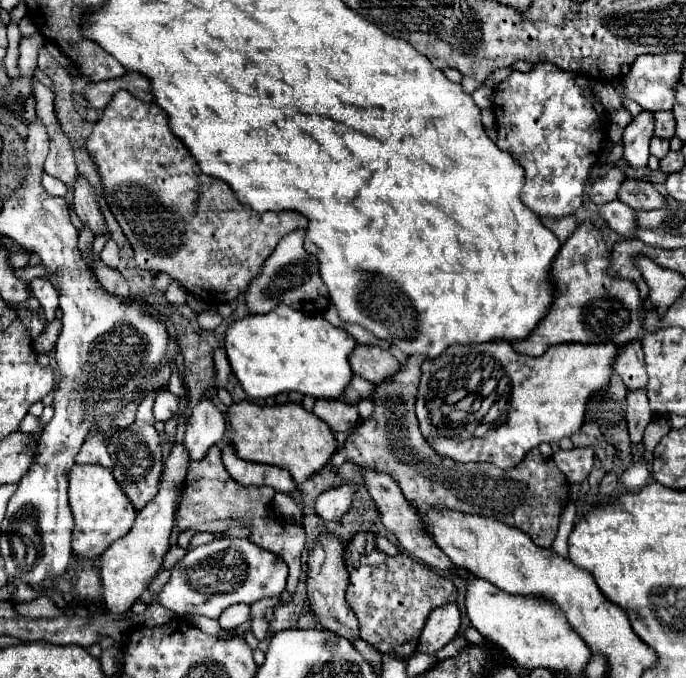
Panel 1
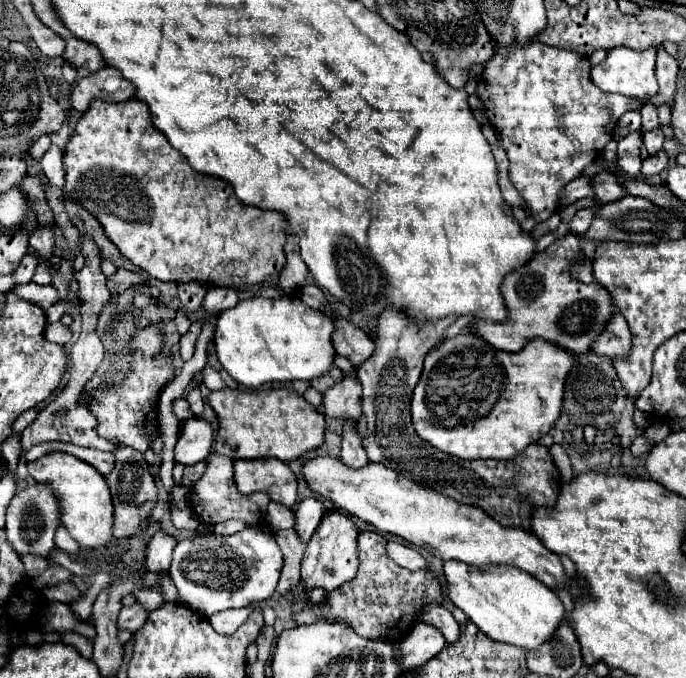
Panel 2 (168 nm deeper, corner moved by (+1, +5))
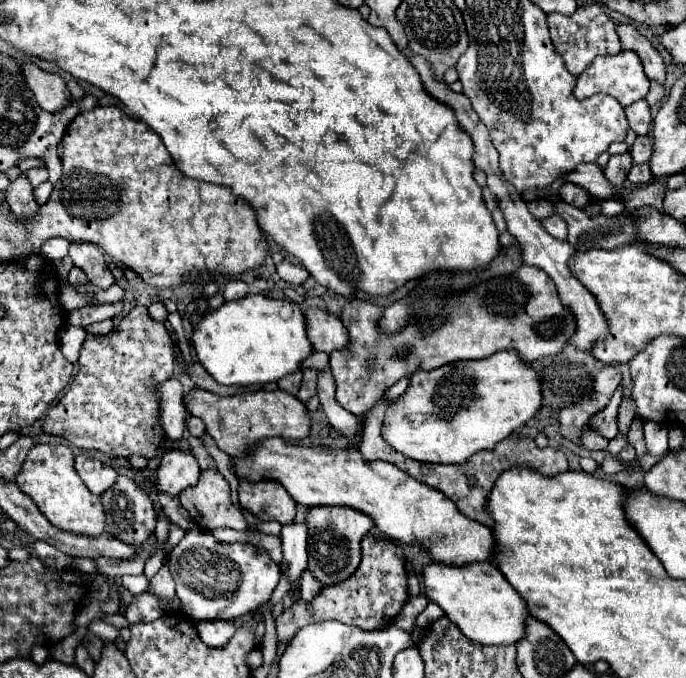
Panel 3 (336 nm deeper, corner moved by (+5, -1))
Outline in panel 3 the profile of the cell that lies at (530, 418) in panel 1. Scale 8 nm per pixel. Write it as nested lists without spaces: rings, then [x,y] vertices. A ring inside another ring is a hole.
[[[495,352],[483,360],[459,360],[411,376],[409,388],[385,416],[383,438],[419,462],[463,464],[481,450],[491,450],[529,420],[543,406],[541,380],[517,352]]]

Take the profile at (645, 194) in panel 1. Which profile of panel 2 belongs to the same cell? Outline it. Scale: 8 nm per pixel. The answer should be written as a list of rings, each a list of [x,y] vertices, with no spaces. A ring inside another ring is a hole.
[[[597,172],[597,174],[591,176],[591,180],[593,180],[593,192],[595,192],[595,198],[597,198],[601,204],[619,200],[619,198],[625,194],[625,188],[615,180],[613,174]]]

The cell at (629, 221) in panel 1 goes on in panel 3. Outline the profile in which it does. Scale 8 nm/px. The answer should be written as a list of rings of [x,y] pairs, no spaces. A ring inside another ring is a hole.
[[[553,214],[549,218],[543,220],[543,226],[545,230],[553,236],[553,238],[559,238],[559,240],[567,240],[567,234],[569,234],[569,228],[567,228],[567,222],[559,216],[559,214]]]

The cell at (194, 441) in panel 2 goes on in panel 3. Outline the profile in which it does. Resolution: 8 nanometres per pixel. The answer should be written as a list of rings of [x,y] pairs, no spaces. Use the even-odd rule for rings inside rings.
[[[169,450],[161,458],[155,484],[159,492],[167,492],[175,496],[175,494],[181,494],[187,486],[197,484],[199,474],[201,470],[193,452]]]

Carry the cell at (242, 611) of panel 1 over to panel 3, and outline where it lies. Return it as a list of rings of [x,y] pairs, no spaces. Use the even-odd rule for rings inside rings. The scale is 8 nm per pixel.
[[[211,620],[211,622],[197,622],[197,630],[207,646],[219,648],[225,646],[229,638],[233,638],[237,628],[229,620]]]

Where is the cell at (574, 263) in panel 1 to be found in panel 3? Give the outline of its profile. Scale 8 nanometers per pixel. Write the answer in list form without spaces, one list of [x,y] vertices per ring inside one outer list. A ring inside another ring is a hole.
[[[527,264],[513,274],[497,276],[477,288],[453,294],[445,302],[429,302],[429,312],[439,312],[441,308],[453,308],[453,316],[433,334],[417,336],[417,324],[411,324],[401,336],[381,340],[381,336],[377,336],[377,316],[381,316],[381,308],[365,300],[351,300],[345,304],[341,320],[349,330],[351,344],[349,350],[331,354],[337,402],[351,414],[363,416],[387,388],[419,368],[433,370],[455,360],[489,358],[499,350],[517,350],[523,360],[533,362],[563,352],[577,330],[577,318],[563,306],[549,274]],[[369,360],[373,360],[373,368],[365,368]]]

